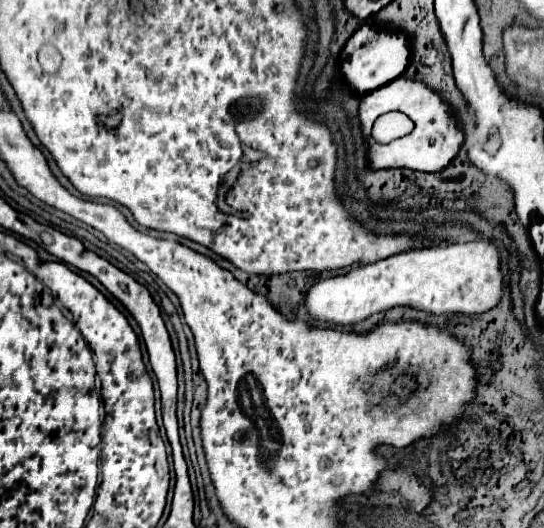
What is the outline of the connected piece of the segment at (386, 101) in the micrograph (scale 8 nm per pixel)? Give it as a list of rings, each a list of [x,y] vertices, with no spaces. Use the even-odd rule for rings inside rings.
[[[405,77],[393,79],[391,83],[369,91],[359,101],[359,125],[361,133],[367,141],[367,165],[373,171],[379,169],[391,169],[391,167],[407,167],[417,171],[441,171],[447,167],[447,163],[457,155],[463,133],[461,127],[457,127],[455,119],[449,119],[449,111],[445,111],[445,103],[441,103],[439,95],[433,95],[431,89],[423,87],[421,81],[411,81]],[[387,111],[401,111],[401,113],[413,113],[415,131],[409,135],[391,141],[389,145],[381,145],[375,139],[371,139],[371,125],[373,121],[387,113]]]

